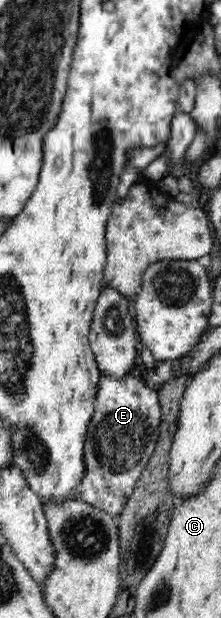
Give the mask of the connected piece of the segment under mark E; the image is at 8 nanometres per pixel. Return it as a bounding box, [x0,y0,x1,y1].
[78,373,161,516]

